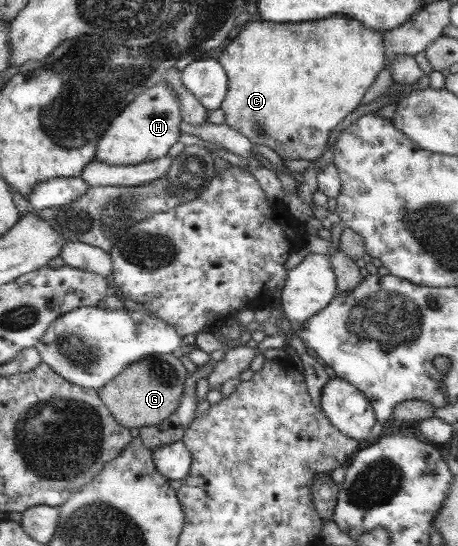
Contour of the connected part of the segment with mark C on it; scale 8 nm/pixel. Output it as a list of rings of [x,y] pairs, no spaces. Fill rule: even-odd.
[[[333,16],[327,18],[327,20],[319,19],[293,24],[271,24],[271,22],[263,20],[257,22],[247,21],[234,33],[231,44],[228,44],[227,48],[224,48],[223,52],[220,52],[220,55],[216,57],[228,77],[228,90],[220,106],[224,114],[224,123],[246,136],[251,145],[267,146],[283,160],[315,161],[326,148],[329,131],[361,103],[359,100],[363,98],[367,87],[371,86],[377,72],[385,65],[385,45],[383,45],[381,32],[367,28],[361,21],[355,22],[355,20],[351,18],[347,20],[347,18],[345,16],[339,16],[339,18]]]

